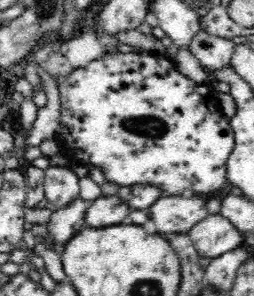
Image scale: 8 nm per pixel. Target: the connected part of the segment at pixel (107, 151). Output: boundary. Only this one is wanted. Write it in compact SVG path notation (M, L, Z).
M139 51L139 53L117 53L117 55L103 55L97 61L91 61L84 67L73 70L69 76L59 81L59 92L61 95L61 131L56 137L62 139L66 151L71 159L76 159L91 165L98 165L104 171L106 181L113 181L121 186L133 184L153 184L163 188L165 196L178 194L181 189L191 189L194 194L217 192L225 185L226 163L234 148L234 137L228 119L219 110L219 94L214 92L210 85L199 86L185 77L175 66L173 59L167 54L156 55Z

